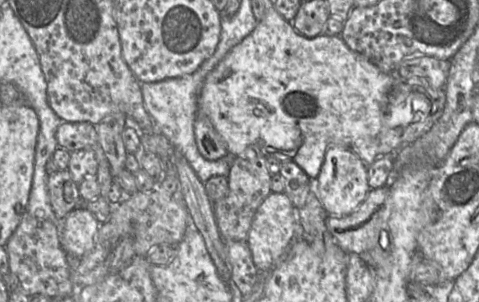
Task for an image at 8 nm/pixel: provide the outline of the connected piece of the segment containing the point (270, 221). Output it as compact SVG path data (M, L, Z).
M271 192L258 207L246 243L251 251L253 262L261 273L270 272L293 241L302 237L301 228L298 226L297 211L284 192Z

